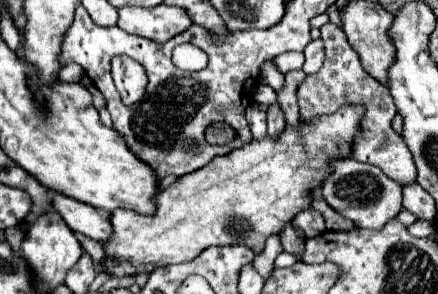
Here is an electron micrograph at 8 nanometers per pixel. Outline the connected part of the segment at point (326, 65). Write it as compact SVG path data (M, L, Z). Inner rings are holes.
M328 23L322 29L322 41L326 47L326 59L320 67L318 73L308 75L300 87L298 87L298 105L300 105L300 115L304 119L312 119L316 115L326 115L334 113L346 103L356 103L366 107L366 115L362 119L362 129L356 135L354 147L352 147L352 159L362 161L362 163L372 163L380 167L390 179L394 179L398 185L406 187L416 181L416 167L410 155L410 149L404 145L404 139L394 133L390 127L394 115L396 115L396 105L380 81L376 81L372 75L368 75L360 63L358 53L348 45L348 39L344 31Z

